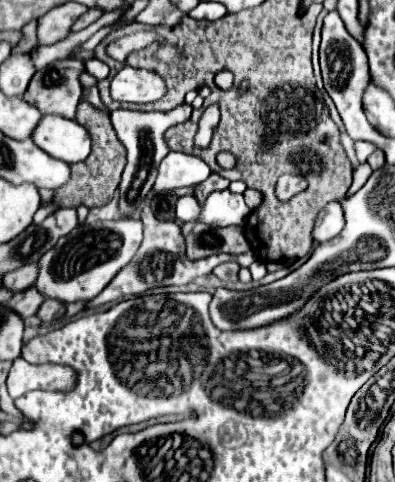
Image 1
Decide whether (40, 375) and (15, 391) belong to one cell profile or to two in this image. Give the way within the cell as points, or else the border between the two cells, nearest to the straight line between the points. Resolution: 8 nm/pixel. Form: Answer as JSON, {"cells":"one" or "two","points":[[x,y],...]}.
{"cells":"one","points":[[26,377]]}

